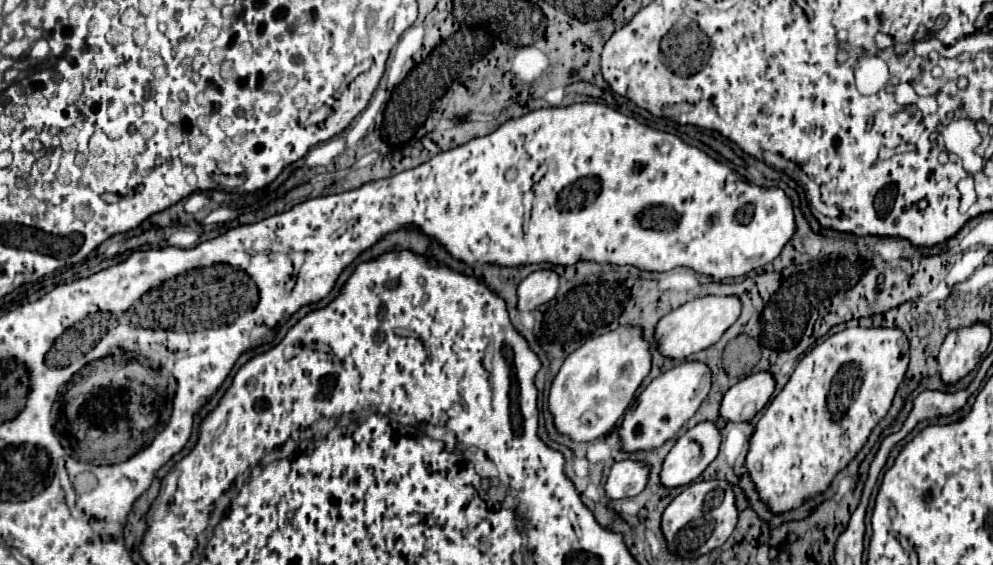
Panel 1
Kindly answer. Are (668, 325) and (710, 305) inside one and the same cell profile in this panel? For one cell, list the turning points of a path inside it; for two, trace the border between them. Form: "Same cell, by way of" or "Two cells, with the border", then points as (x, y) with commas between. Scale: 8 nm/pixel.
Same cell, by way of (689, 319)

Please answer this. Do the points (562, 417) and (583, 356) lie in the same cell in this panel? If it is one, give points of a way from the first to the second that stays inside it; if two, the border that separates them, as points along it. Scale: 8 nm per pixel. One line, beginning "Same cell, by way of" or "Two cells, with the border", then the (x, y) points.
Same cell, by way of (582, 392)

